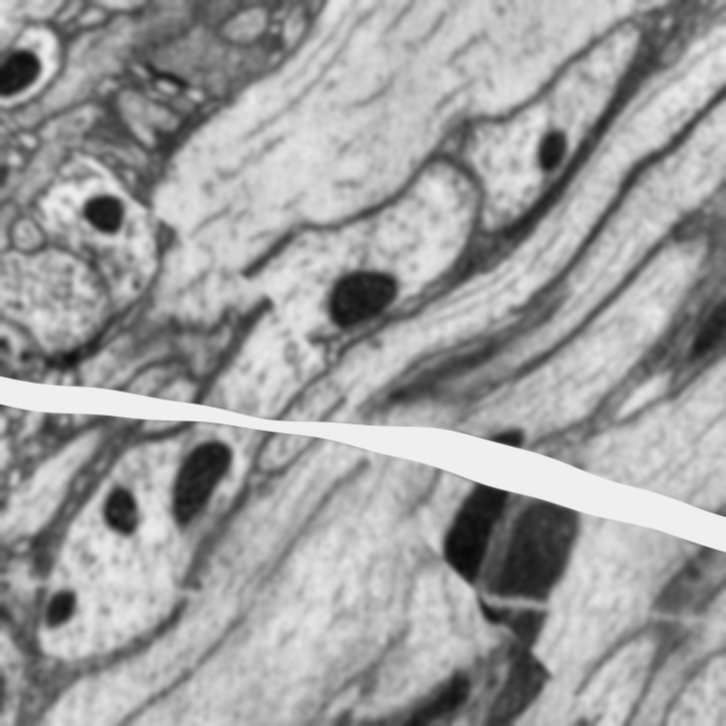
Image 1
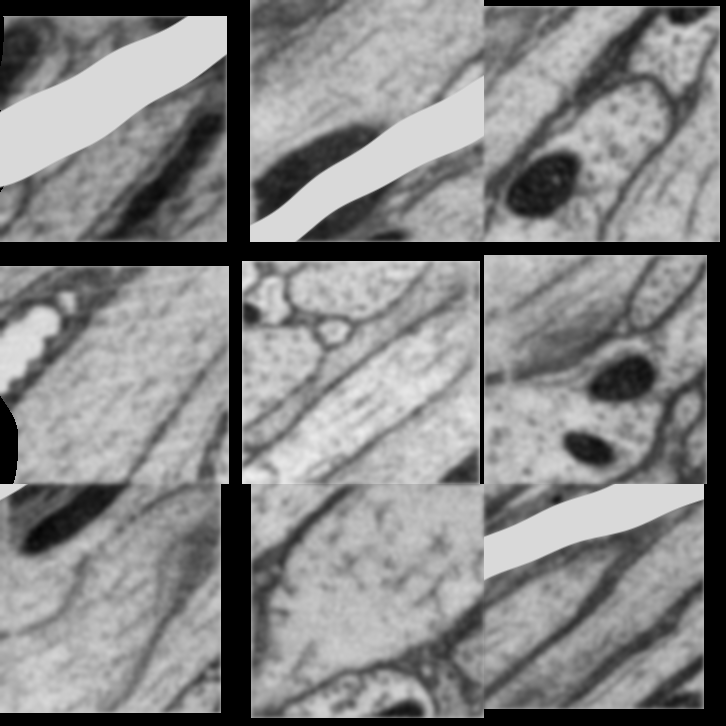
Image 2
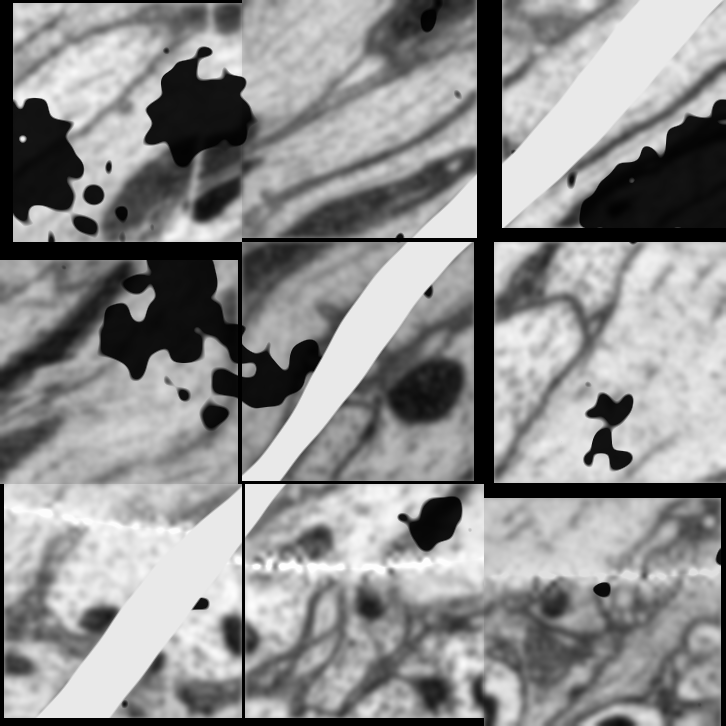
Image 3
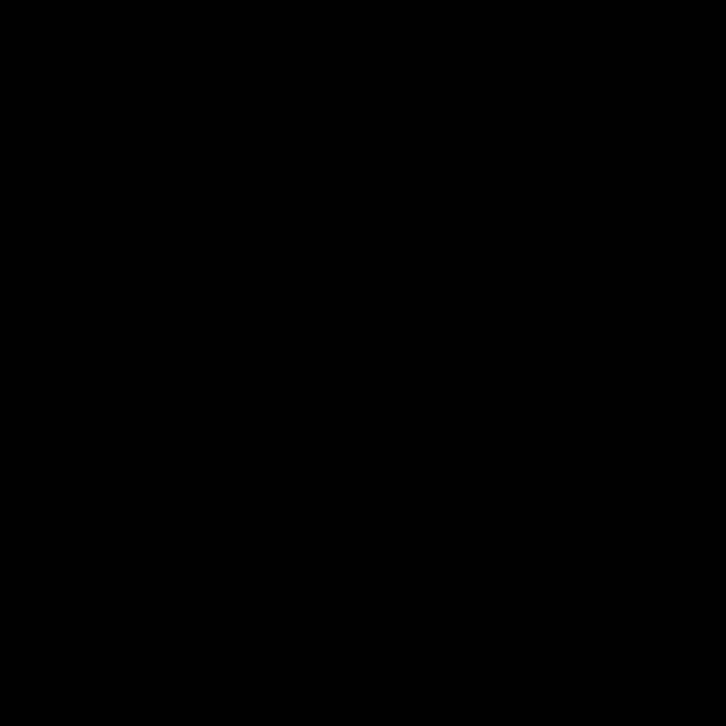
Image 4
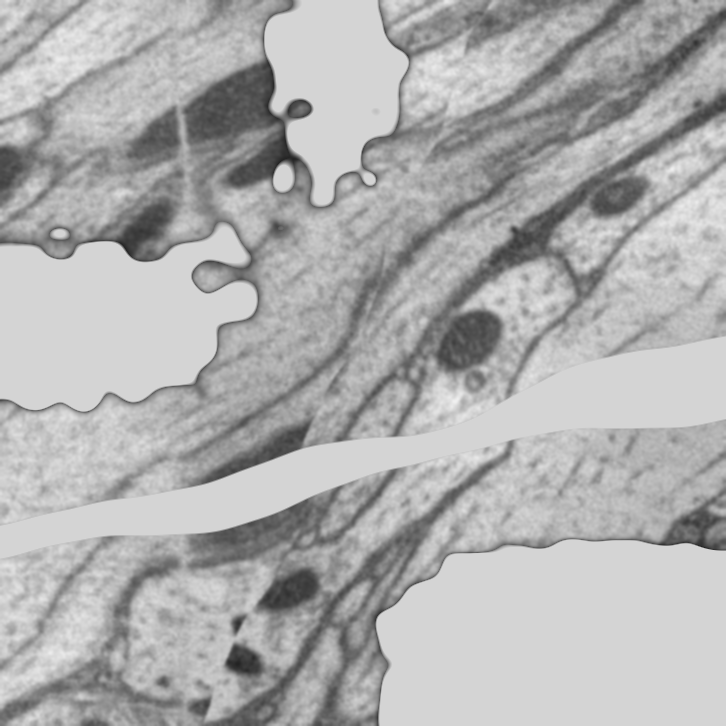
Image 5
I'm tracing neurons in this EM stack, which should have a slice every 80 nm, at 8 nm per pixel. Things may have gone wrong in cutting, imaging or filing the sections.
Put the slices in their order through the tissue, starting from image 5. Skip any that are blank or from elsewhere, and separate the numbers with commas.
5, 2, 1, 3

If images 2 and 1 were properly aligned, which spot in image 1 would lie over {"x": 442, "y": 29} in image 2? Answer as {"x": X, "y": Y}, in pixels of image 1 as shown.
{"x": 704, "y": 411}

